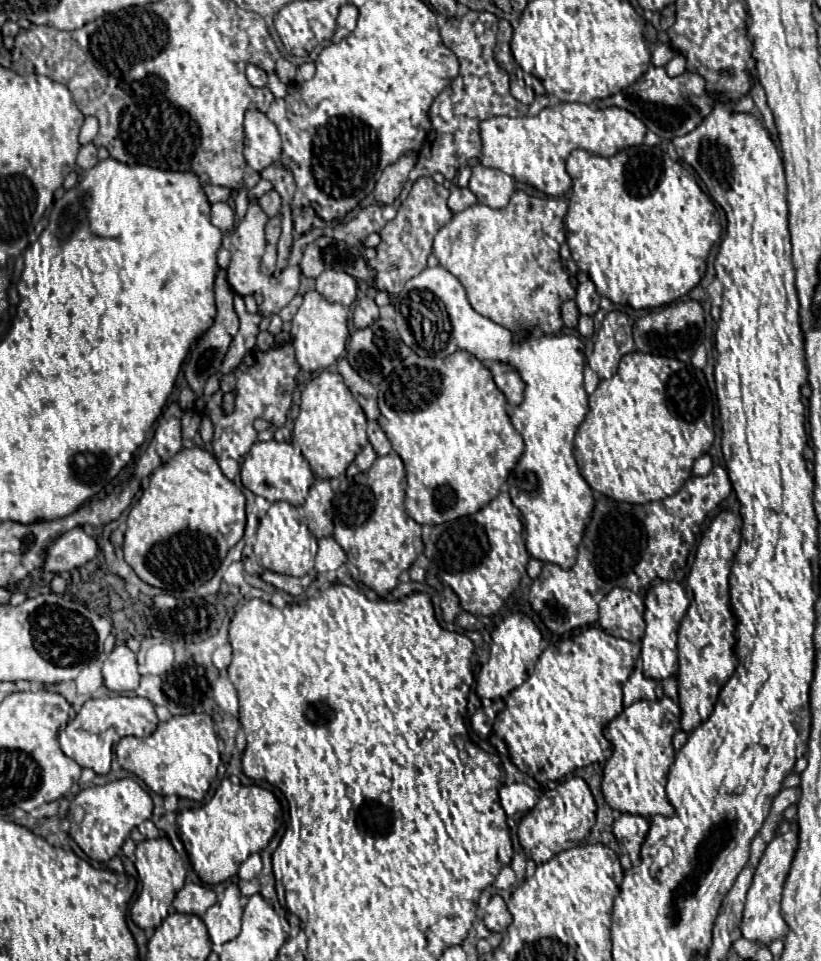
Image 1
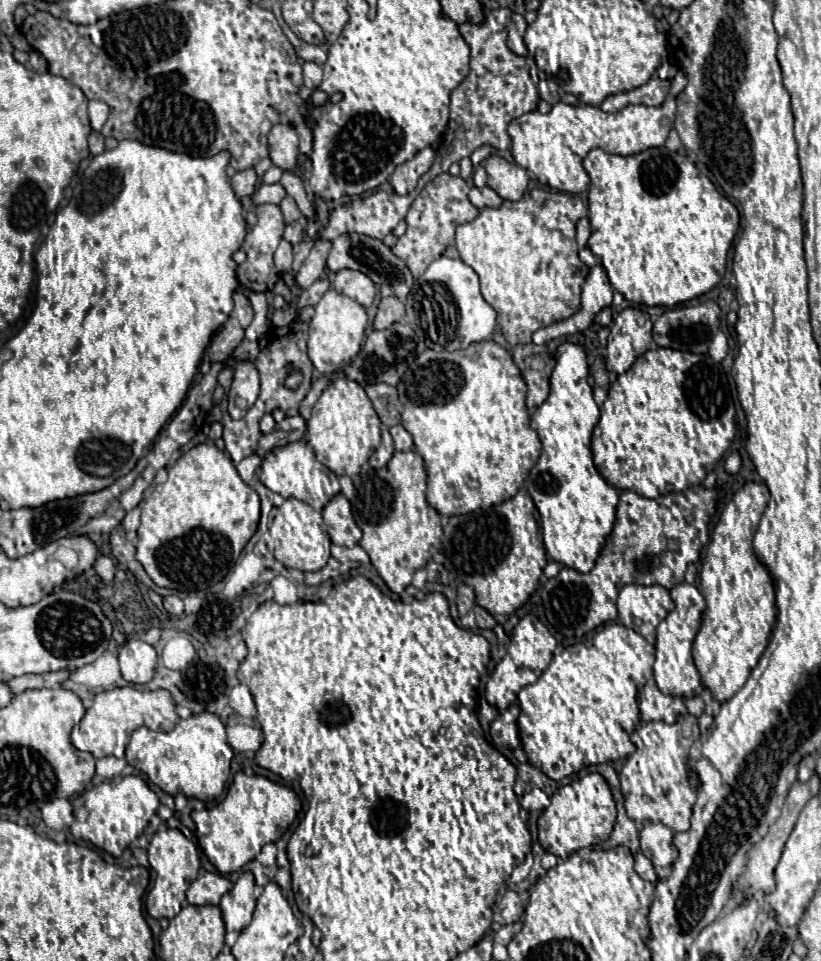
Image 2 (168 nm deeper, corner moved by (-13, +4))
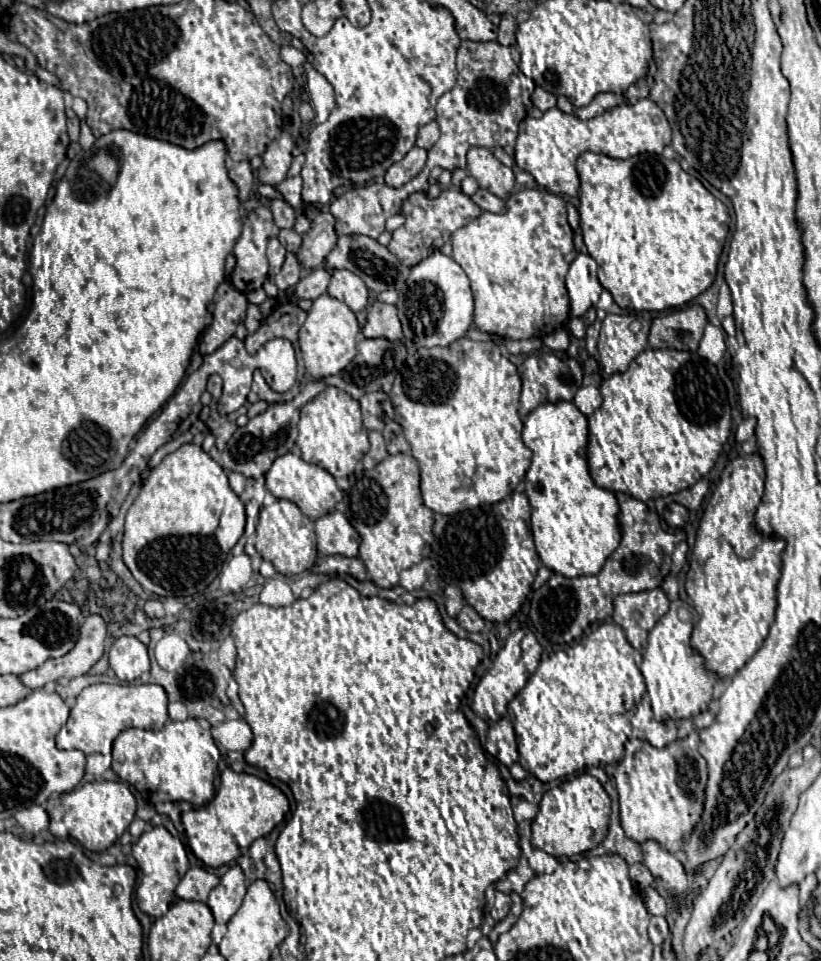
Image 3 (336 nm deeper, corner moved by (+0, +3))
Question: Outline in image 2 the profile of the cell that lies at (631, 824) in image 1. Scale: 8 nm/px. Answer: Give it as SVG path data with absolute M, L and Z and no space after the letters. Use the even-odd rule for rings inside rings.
M646 822L640 826L642 854L648 856L654 862L654 866L670 868L676 862L678 850L672 844L672 840L674 840L674 832L664 824Z

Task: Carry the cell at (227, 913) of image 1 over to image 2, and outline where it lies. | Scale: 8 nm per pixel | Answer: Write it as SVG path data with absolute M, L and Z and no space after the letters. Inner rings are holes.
M242 872L238 882L232 886L230 892L226 892L220 900L220 910L226 922L228 930L244 930L250 920L256 906L254 898L254 874Z

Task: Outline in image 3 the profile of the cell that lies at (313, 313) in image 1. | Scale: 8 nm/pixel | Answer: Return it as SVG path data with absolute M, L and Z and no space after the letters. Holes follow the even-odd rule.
M327 293L317 297L307 313L303 327L299 329L299 347L307 373L313 375L315 379L321 379L325 375L335 375L343 371L357 355L355 349L357 333L359 333L359 323L355 319L355 313L343 301L333 299Z

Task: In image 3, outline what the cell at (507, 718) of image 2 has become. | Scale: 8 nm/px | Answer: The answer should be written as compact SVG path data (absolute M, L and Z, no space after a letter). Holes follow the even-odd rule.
M507 717L499 719L495 725L489 727L485 743L486 752L493 755L495 759L499 759L501 763L505 763L507 767L511 767L519 755L515 735L511 733L511 729L513 729L513 725Z

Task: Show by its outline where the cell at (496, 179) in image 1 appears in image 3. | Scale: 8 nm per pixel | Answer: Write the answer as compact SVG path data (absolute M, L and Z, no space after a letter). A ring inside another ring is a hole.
M471 147L467 153L467 169L481 189L491 191L499 199L505 199L515 185L513 171L497 161L489 149Z

